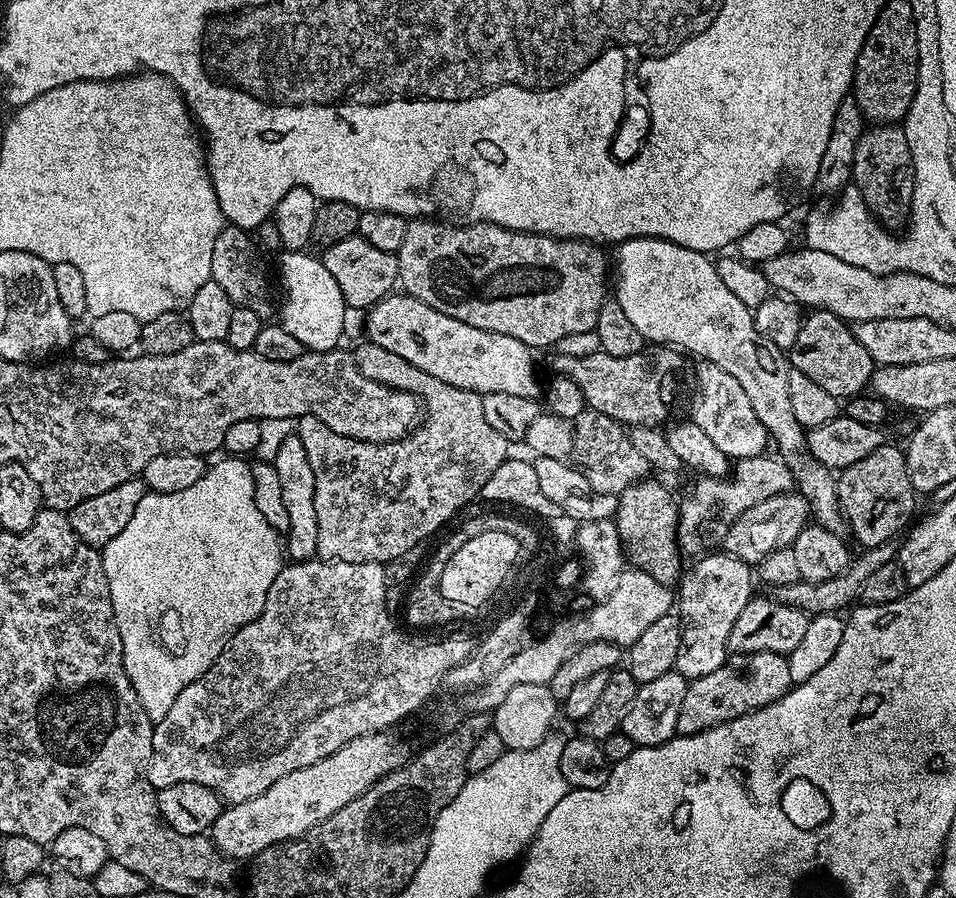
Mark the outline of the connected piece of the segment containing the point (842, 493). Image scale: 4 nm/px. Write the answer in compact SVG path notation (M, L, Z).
M886 442L878 450L866 454L866 458L854 462L854 466L839 473L836 493L840 499L840 511L844 513L847 527L850 532L852 528L861 549L889 543L896 538L892 536L899 537L909 527L908 519L916 508L918 493L910 482L904 454L903 447L895 448L892 442Z

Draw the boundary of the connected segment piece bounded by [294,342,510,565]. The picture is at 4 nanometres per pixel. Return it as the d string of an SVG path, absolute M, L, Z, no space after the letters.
M361 342L357 348L354 348L354 355L358 370L362 370L362 374L366 374L366 378L374 378L374 382L409 392L418 397L422 405L420 426L409 432L407 436L403 436L401 440L391 440L385 444L362 442L349 436L334 434L334 430L330 430L330 426L326 426L326 422L318 422L318 418L313 416L299 417L294 432L300 437L302 446L306 450L306 459L310 462L310 470L314 470L314 510L318 514L318 550L316 556L322 560L341 560L351 564L385 565L389 560L398 558L398 554L410 550L410 546L424 544L427 541L427 536L434 535L459 508L464 508L472 499L477 499L480 496L482 486L486 486L486 478L490 478L490 474L494 474L494 470L498 470L498 466L502 466L502 462L509 459L510 441L502 434L498 434L498 430L493 430L490 422L486 422L486 414L482 411L482 396L479 392L450 386L450 382L442 382L442 378L434 378L434 374L426 374L426 370L418 370L418 366L410 366L410 362L406 362L406 358L398 358L398 354L393 354L391 350L385 350L382 346Z

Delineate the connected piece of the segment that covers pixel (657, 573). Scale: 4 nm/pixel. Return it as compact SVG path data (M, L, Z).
M653 478L632 483L626 490L617 493L616 512L613 516L627 561L640 568L652 578L671 587L681 575L679 550L679 505L676 498Z

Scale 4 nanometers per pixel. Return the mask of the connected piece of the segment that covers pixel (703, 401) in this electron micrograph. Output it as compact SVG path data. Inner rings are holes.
M700 360L694 368L694 384L696 380L696 405L690 412L690 418L702 431L726 454L729 461L735 462L765 455L769 447L768 431L762 422L758 422L758 414L754 414L754 406L750 406L750 398L746 398L746 390L734 382L731 374L726 374L722 366L714 366L714 362Z

